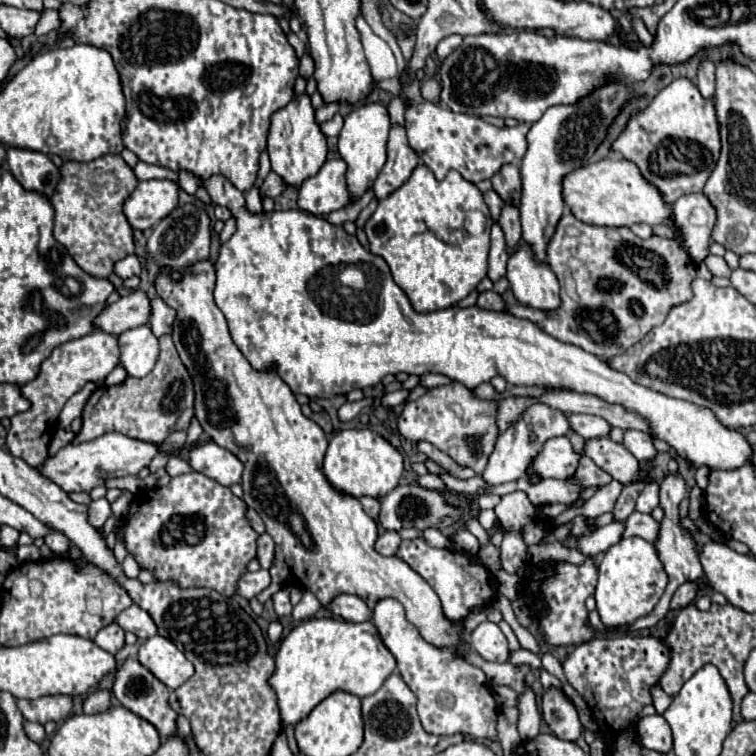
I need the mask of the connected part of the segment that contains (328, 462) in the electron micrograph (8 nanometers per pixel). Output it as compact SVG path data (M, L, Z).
M345 429L339 435L335 435L329 441L329 449L325 455L325 477L329 479L329 483L347 495L353 497L375 497L381 499L383 495L387 495L391 489L397 487L401 475L403 475L403 455L379 433L371 431L371 429Z

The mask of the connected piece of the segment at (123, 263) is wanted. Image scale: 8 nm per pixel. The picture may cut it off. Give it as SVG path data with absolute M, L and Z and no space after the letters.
M129 255L125 259L121 259L117 265L115 265L115 273L123 279L129 279L133 275L139 275L141 273L141 263L135 255Z

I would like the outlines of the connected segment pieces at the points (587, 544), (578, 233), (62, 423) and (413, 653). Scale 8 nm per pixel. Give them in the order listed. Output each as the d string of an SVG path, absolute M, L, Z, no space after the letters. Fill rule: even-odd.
M613 521L605 527L599 527L595 533L587 535L587 537L581 537L581 539L565 539L563 545L565 547L575 547L587 555L597 555L597 553L603 553L607 551L613 543L617 543L623 535L623 525L625 521Z
M575 215L559 219L547 243L547 265L561 285L559 309L545 313L527 305L513 305L507 311L535 321L539 329L559 341L579 345L603 359L631 347L655 325L661 325L673 305L691 299L691 281L695 277L695 263L677 241L657 235L641 239L629 227L587 225ZM599 291L615 293L601 293L599 303Z
M91 381L91 383L87 383L79 393L75 393L75 397L71 397L71 399L67 401L67 405L64 405L61 415L59 415L59 427L67 429L75 417L81 417L81 411L83 411L85 401L89 399L89 395L91 395L95 389L97 389L97 385Z
M385 597L373 609L373 623L395 655L403 681L417 695L417 711L423 729L435 735L463 733L475 739L497 739L497 703L491 695L491 683L485 673L461 659L453 649L437 649L429 645L417 627L405 619L405 609L399 601Z

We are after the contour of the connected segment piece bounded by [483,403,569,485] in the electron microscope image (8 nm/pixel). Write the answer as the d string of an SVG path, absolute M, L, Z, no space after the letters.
M545 403L529 405L521 413L521 417L513 423L513 427L509 427L507 431L503 431L499 435L495 451L489 457L489 465L483 473L485 481L489 485L501 485L501 483L507 483L507 481L517 481L519 477L527 477L527 473L531 469L531 461L539 455L539 449L543 449L545 441L549 441L551 437L567 435L567 431L569 431L569 423L559 409L551 409Z

